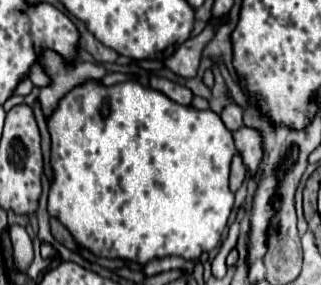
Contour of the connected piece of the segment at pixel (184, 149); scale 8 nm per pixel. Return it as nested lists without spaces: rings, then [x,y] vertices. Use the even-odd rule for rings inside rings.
[[[126,80],[109,88],[99,86],[99,82],[87,82],[85,86],[73,88],[59,102],[47,126],[51,132],[51,166],[53,166],[53,184],[49,190],[49,214],[67,226],[67,230],[73,234],[79,246],[103,258],[123,258],[137,264],[147,264],[155,258],[167,258],[167,256],[181,256],[193,260],[199,258],[201,252],[211,252],[221,242],[221,234],[227,226],[227,218],[233,208],[233,194],[229,190],[229,166],[231,158],[235,156],[235,144],[231,132],[223,126],[219,114],[211,110],[201,112],[195,110],[193,106],[175,104],[173,100],[165,98],[165,94],[155,92],[151,87],[144,86],[136,80]],[[103,100],[107,100],[111,106],[111,114],[105,120],[99,116]]]

